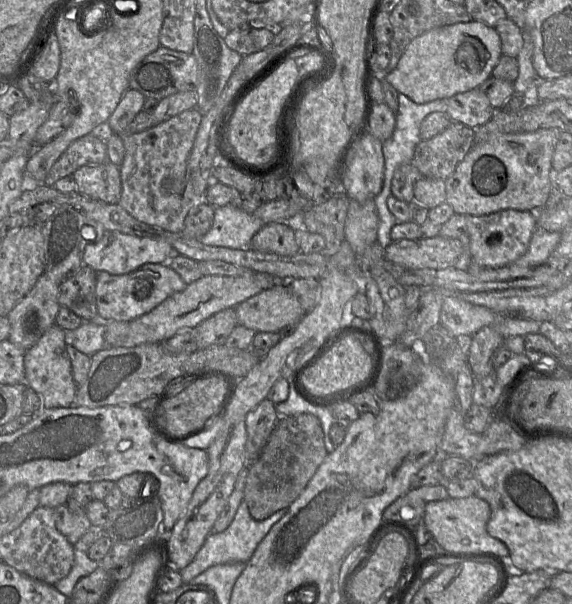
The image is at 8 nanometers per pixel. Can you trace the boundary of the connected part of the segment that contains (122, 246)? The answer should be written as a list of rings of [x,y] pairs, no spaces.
[[[105,231],[104,236],[89,242],[83,251],[82,262],[95,272],[104,271],[111,275],[122,275],[135,271],[144,264],[165,264],[173,256],[174,249],[164,238],[144,238],[117,231]]]

